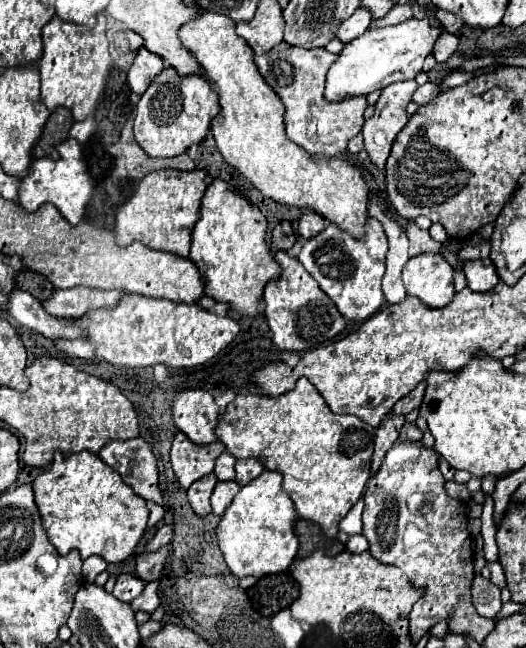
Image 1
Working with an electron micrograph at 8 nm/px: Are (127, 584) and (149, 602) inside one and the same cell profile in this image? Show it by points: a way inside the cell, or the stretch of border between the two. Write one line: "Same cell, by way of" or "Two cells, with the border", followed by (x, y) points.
Two cells, with the border (129, 602), (132, 602), (134, 599), (137, 599), (139, 596), (143, 595), (143, 592), (146, 588), (146, 583)

